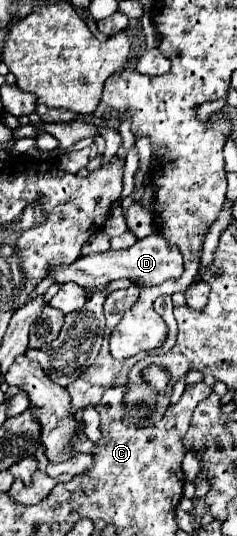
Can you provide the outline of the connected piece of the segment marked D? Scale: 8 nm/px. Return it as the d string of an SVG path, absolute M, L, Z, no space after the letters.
M153 233L153 235L137 241L129 249L123 249L123 251L109 249L103 253L91 253L87 257L79 257L71 265L63 265L63 267L59 265L59 267L51 269L51 275L59 283L73 281L85 289L105 287L105 285L109 285L109 281L121 279L121 277L131 279L131 283L135 283L139 287L153 287L153 285L161 285L167 279L179 279L183 275L183 255L177 245L169 245L169 241L163 235Z

